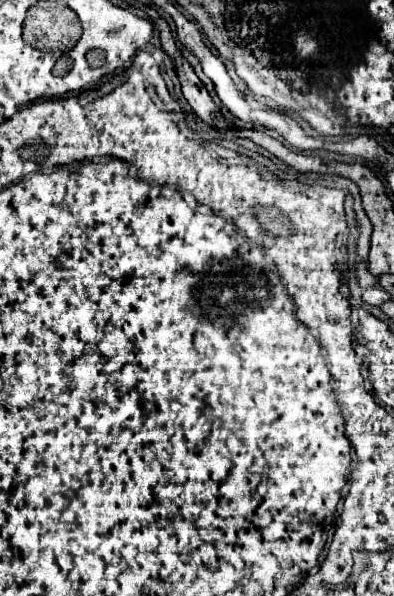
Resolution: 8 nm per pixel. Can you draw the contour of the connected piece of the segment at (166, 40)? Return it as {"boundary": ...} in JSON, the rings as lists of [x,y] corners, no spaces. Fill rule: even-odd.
{"boundary":[[[159,18],[157,24],[159,24],[159,32],[161,32],[161,46],[163,46],[163,50],[169,54],[169,58],[177,64],[177,60],[179,60],[179,50],[177,50],[177,46],[175,46],[175,40],[173,40],[173,36],[171,36],[171,30],[169,30],[167,22],[165,22],[163,18]]]}

